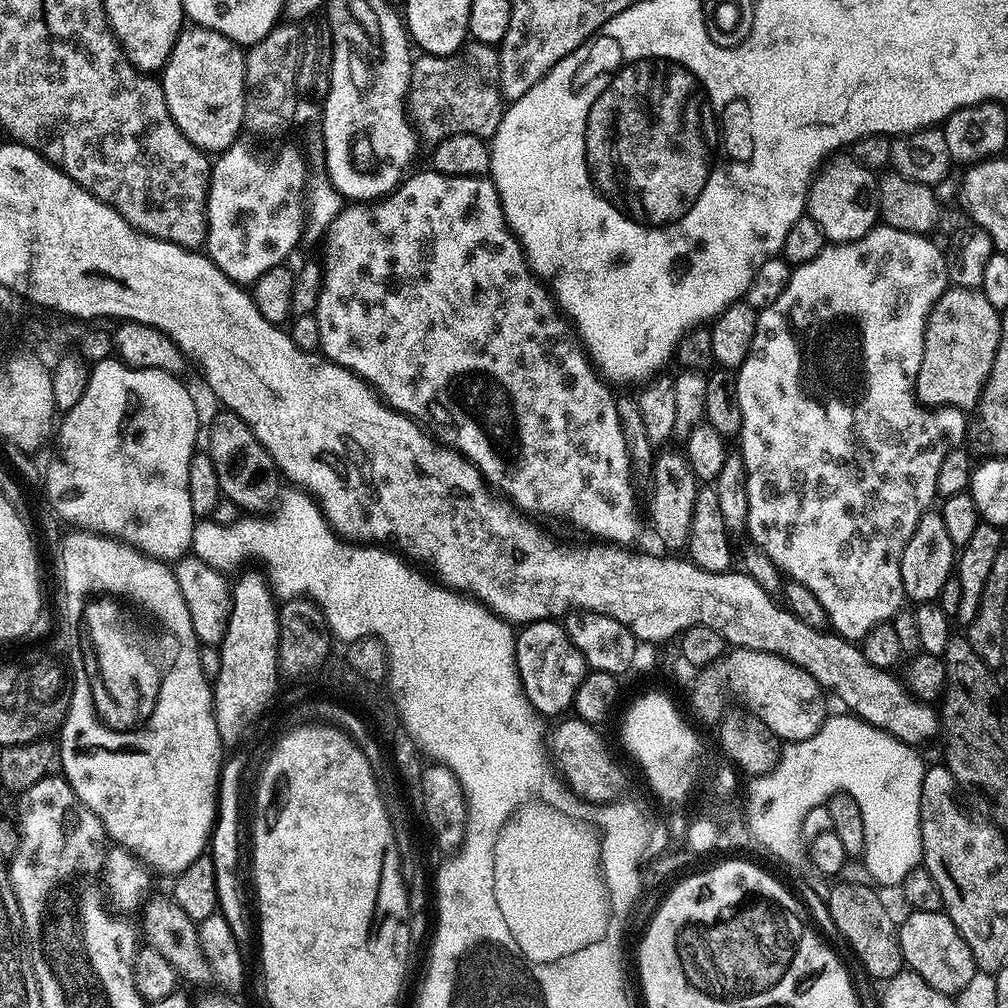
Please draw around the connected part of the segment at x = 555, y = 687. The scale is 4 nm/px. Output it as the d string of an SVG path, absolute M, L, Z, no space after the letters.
M539 620L538 622L534 622L533 624L523 625L515 633L516 638L516 673L519 676L519 684L520 687L524 691L524 697L530 701L535 707L536 711L540 713L541 717L549 718L548 716L556 716L559 717L561 714L559 712L569 711L572 708L572 700L576 697L576 691L578 690L578 686L583 682L584 677L586 675L586 665L584 663L584 659L581 654L575 647L573 647L572 643L568 641L568 636L565 635L563 627L559 623L556 623L553 620Z

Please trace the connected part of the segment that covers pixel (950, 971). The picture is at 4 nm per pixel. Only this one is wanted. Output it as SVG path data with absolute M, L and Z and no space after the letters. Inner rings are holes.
M917 912L907 913L909 916L898 924L898 939L900 952L904 955L904 963L913 972L917 972L934 990L942 994L955 997L974 978L977 966L970 954L970 946L958 934L954 922L943 912Z

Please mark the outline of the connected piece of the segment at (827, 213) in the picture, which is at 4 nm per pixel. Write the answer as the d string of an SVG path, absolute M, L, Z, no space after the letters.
M851 158L833 159L817 171L808 191L807 215L822 226L825 241L833 244L849 244L860 240L869 229L877 227L880 220L880 193L878 176L867 172Z

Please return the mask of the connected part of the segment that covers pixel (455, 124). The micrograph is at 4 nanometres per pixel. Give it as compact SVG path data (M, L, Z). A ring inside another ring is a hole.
M475 42L469 43L467 46L460 49L459 52L453 52L451 56L430 56L427 54L420 54L415 57L412 66L412 86L410 89L410 114L416 121L418 132L421 137L424 136L429 142L437 140L444 140L447 136L454 134L470 134L471 136L478 136L481 138L491 138L498 130L498 126L504 117L504 110L506 101L504 93L500 90L500 58L497 49L491 44L477 44Z

